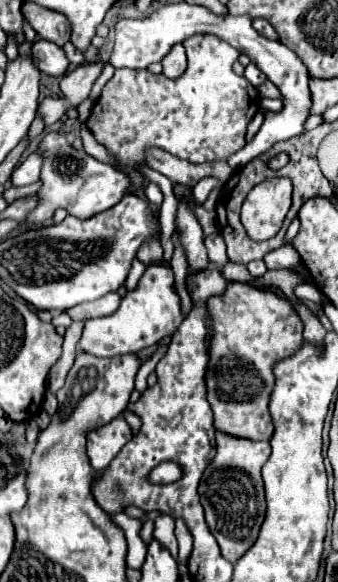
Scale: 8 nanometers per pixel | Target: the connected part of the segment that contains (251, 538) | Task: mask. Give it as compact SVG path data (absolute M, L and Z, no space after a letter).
M217 431L217 455L203 473L203 479L199 483L199 495L205 509L207 525L229 563L235 563L239 557L243 557L257 541L261 523L265 519L265 491L261 467L265 465L269 455L271 447L267 441L237 439Z

